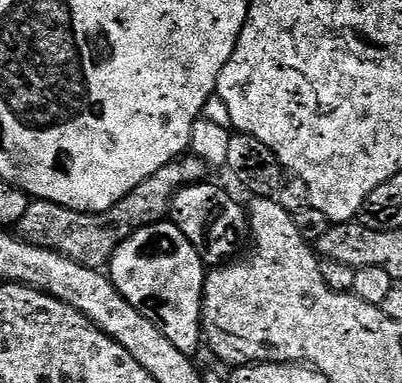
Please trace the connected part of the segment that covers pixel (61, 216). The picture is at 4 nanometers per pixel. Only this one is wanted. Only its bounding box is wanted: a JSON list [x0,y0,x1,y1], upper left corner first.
[16,155,208,270]

